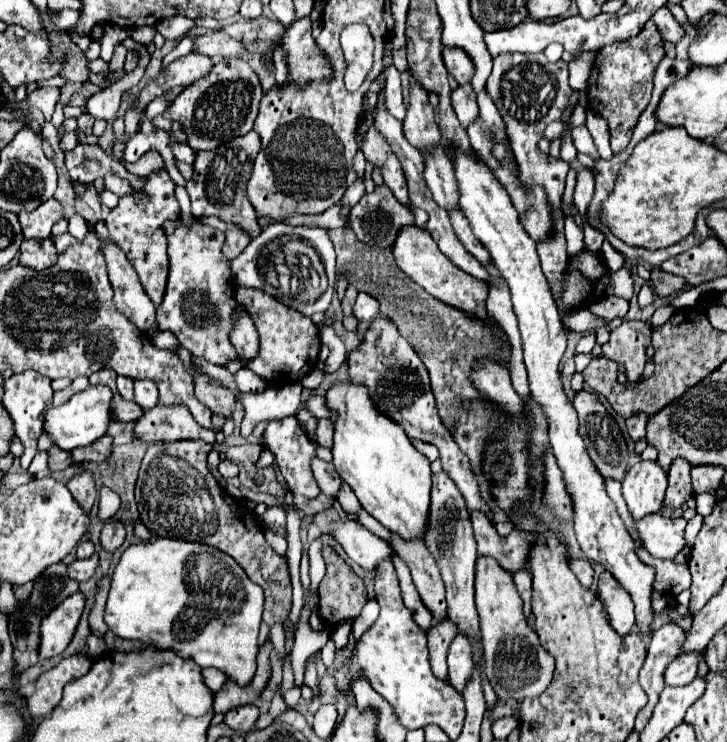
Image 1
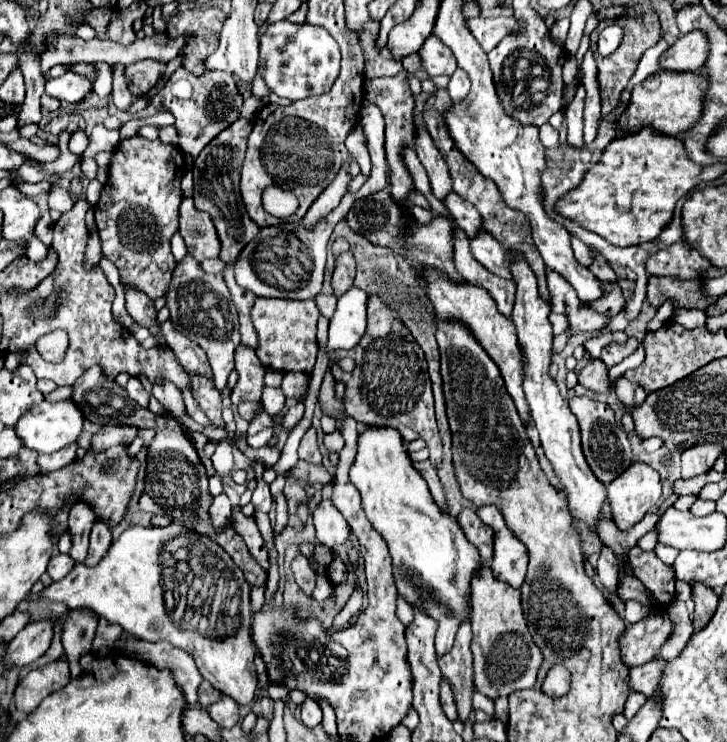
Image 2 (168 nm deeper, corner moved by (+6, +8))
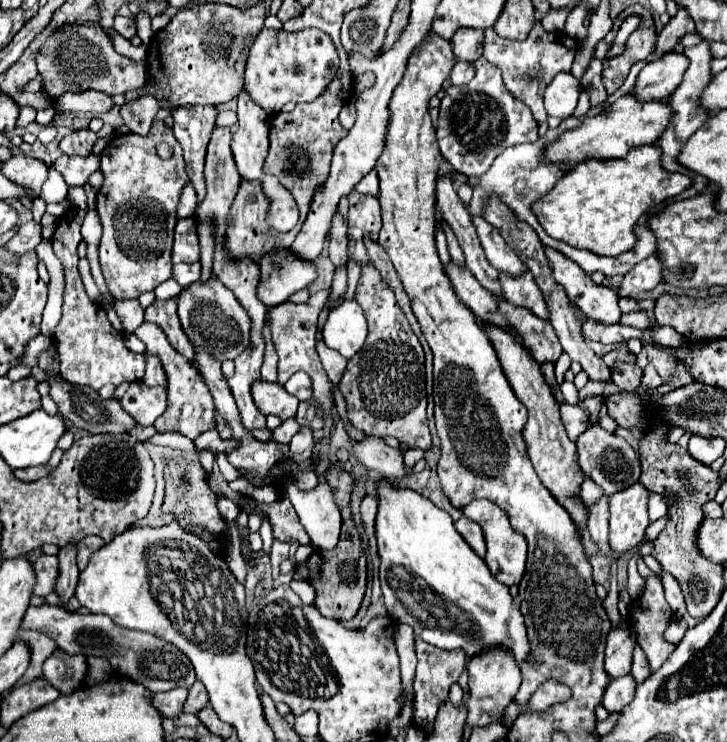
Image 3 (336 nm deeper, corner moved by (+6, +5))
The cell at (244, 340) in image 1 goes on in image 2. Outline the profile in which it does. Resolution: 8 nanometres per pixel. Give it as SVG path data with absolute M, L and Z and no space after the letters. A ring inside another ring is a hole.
M238 344L236 352L234 352L234 360L236 360L236 370L240 374L240 380L230 394L230 402L232 402L232 411L236 423L234 433L240 434L246 433L248 422L240 416L238 406L242 402L260 402L262 388L264 388L262 378L264 378L266 368L262 368L254 348L250 348L246 344Z

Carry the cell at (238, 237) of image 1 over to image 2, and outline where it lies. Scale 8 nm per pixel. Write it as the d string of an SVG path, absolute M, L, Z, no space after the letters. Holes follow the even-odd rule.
M184 198L180 210L180 234L184 236L188 252L200 262L216 258L220 254L220 238L210 216L196 210L192 198Z

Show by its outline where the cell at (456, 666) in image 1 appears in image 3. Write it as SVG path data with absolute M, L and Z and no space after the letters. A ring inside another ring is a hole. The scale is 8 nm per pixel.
M380 483L378 493L378 515L376 515L376 541L378 541L378 555L380 555L380 585L382 597L386 603L386 611L392 613L392 595L402 593L402 623L412 625L414 633L420 635L426 643L454 651L462 649L468 657L480 653L484 647L502 647L512 651L512 657L518 665L530 659L530 641L526 635L526 625L520 609L514 605L514 599L506 585L496 581L484 563L468 543L464 543L462 535L454 531L454 523L450 515L438 509L432 501L422 497L420 493L408 489L394 489L388 483ZM382 573L390 575L390 583L382 583Z

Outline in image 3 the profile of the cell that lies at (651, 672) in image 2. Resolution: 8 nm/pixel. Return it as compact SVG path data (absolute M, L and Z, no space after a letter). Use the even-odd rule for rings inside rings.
M630 675L612 679L602 697L602 707L608 713L618 713L622 707L626 707L626 703L630 703L630 699L634 695L634 687L636 687L636 683Z

